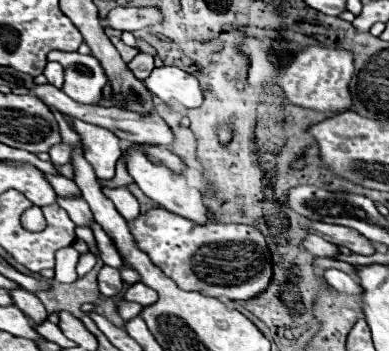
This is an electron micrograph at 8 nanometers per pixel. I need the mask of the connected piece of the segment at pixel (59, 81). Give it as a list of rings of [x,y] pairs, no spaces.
[[[49,63],[47,67],[45,67],[45,71],[43,71],[43,75],[47,77],[47,81],[51,83],[51,85],[55,85],[55,87],[63,87],[63,67],[59,65],[59,63]]]

